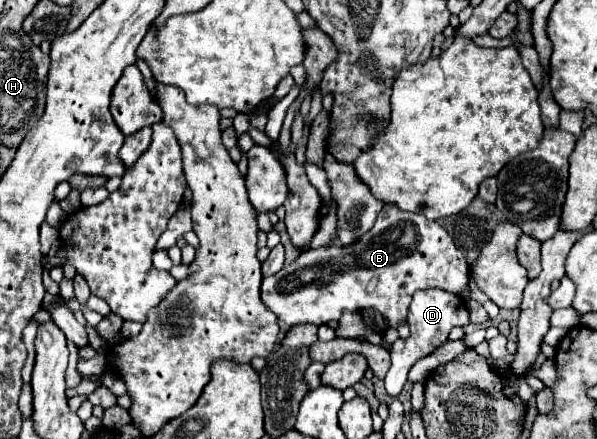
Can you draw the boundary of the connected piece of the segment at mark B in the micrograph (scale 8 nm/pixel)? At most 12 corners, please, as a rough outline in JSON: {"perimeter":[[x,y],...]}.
{"perimeter":[[384,206],[344,248],[264,278],[288,326],[374,308],[396,328],[414,292],[458,294],[468,262],[440,224]]}

